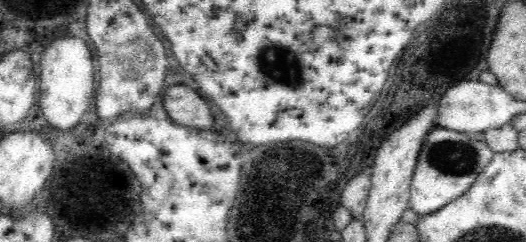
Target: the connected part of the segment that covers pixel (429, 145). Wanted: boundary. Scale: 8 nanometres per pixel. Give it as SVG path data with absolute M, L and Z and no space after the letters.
M434 127L425 138L411 180L409 207L420 216L433 214L459 199L477 176L491 163L495 154L483 140L475 140L473 134L455 132Z

